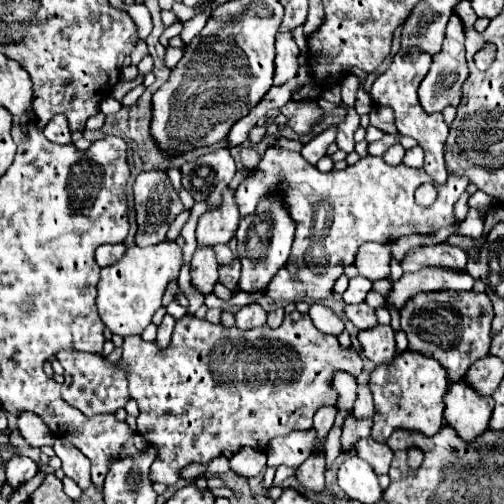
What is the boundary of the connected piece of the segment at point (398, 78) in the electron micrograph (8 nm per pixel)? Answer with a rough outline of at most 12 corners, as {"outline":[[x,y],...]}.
{"outline":[[401,50],[371,100],[395,110],[397,130],[425,150],[423,170],[447,180],[442,113],[425,114],[417,88],[431,56]]}

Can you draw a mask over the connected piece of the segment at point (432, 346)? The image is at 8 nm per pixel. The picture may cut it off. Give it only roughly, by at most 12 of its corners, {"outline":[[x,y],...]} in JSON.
{"outline":[[421,292],[401,310],[409,350],[449,382],[489,354],[485,294]]}

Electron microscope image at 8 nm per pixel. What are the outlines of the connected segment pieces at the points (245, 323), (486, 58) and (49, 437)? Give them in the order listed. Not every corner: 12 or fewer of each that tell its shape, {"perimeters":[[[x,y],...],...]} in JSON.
{"perimeters":[[[247,304],[235,316],[235,326],[251,330],[263,326],[267,312]],[[485,45],[474,62],[482,71],[490,68],[495,59],[495,46]],[[33,412],[17,418],[17,428],[31,446],[51,446],[55,436]]]}

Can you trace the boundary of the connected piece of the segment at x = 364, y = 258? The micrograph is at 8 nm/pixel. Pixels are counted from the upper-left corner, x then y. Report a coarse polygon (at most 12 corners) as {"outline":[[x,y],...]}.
{"outline":[[369,242],[355,266],[371,282],[391,278],[389,244]]}

